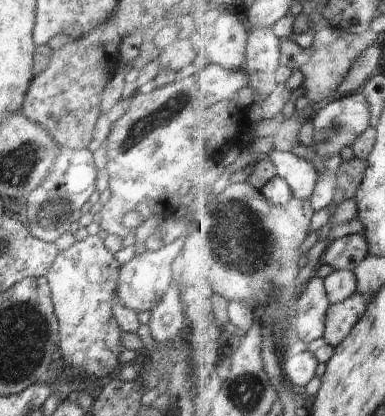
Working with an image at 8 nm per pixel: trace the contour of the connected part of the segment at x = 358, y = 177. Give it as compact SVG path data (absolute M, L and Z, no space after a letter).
M354 159L350 163L341 165L336 174L336 203L344 203L348 199L357 200L366 169L368 169L368 161L364 161L364 159Z

